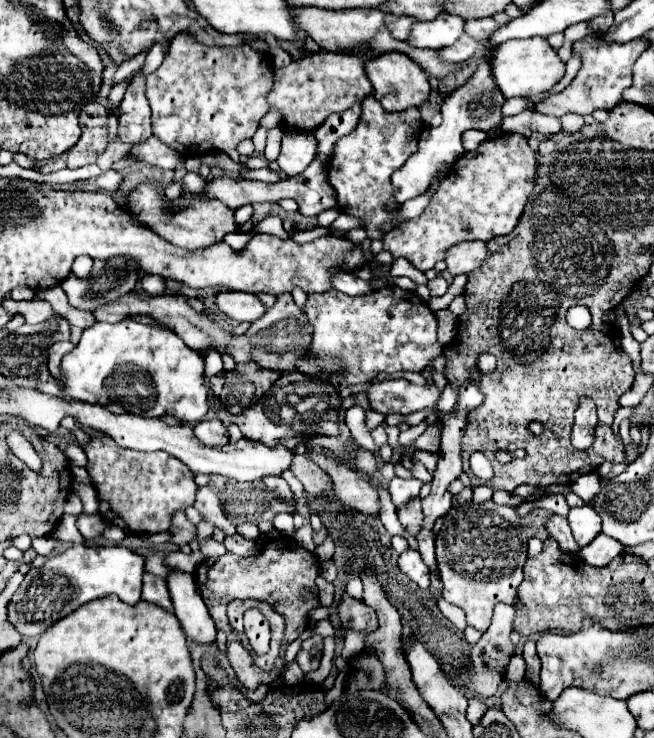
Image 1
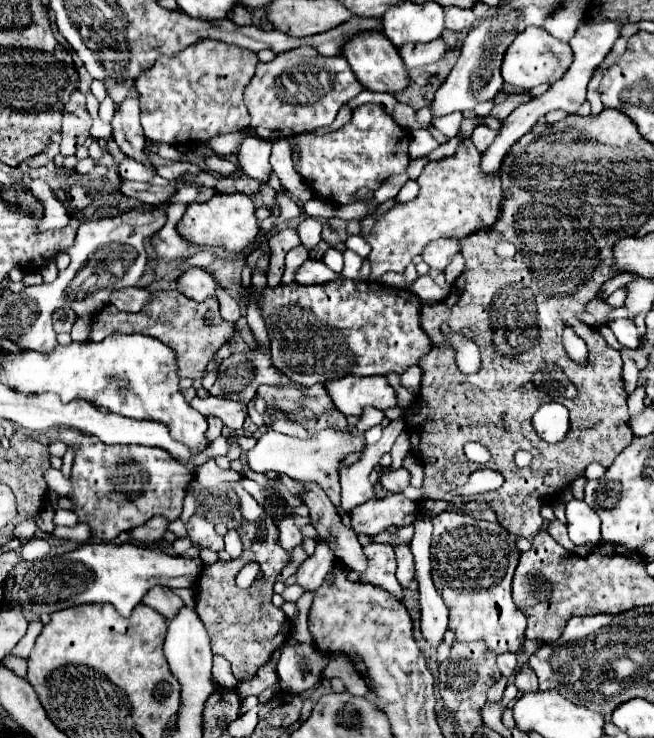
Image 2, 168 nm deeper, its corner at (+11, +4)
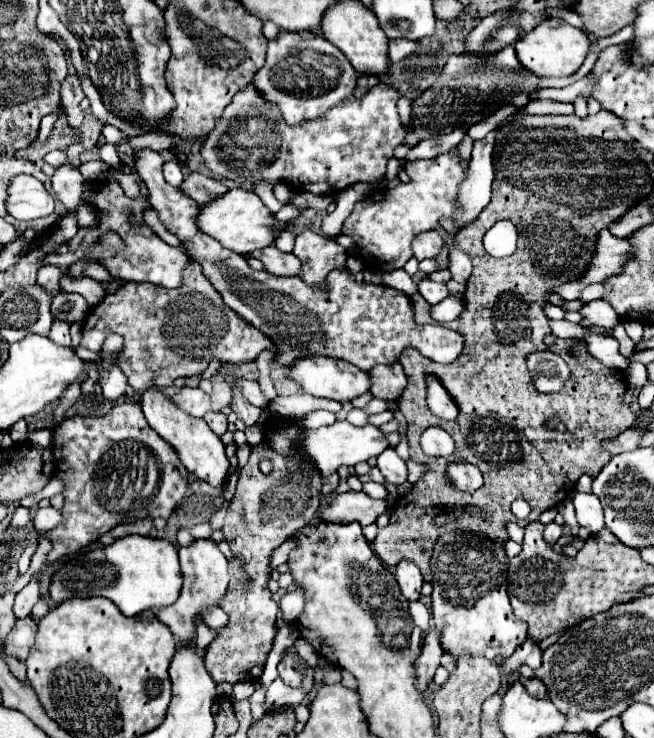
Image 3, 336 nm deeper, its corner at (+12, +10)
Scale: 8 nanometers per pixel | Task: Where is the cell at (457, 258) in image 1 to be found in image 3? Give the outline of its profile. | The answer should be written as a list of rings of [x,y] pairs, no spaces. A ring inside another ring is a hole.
[[[424,232],[424,234],[418,234],[412,242],[412,250],[414,250],[414,256],[418,260],[424,260],[424,258],[436,258],[436,254],[440,254],[440,250],[444,248],[444,238],[438,234],[438,232]]]

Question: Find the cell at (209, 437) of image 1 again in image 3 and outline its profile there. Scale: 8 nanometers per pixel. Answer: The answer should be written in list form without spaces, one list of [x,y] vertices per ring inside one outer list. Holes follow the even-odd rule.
[[[208,412],[208,414],[204,416],[204,420],[206,420],[206,424],[212,428],[212,432],[214,432],[214,434],[222,436],[222,434],[226,432],[228,420],[226,420],[226,416],[224,416],[224,414],[220,414],[220,412]]]

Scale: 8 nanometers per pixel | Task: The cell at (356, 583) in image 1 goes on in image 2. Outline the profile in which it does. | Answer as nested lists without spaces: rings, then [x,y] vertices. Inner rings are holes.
[[[367,544],[363,548],[363,554],[367,558],[367,568],[362,574],[350,571],[347,579],[351,582],[365,580],[371,584],[377,584],[381,588],[387,588],[387,592],[391,592],[391,596],[395,596],[397,600],[405,600],[403,588],[395,578],[395,554],[393,554],[393,546],[391,544]]]

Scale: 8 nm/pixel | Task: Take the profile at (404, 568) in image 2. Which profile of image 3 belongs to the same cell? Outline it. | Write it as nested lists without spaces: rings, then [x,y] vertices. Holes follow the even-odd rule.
[[[404,560],[404,562],[398,562],[396,564],[396,572],[394,572],[398,584],[400,584],[400,590],[402,594],[408,598],[408,600],[418,600],[420,598],[420,588],[422,588],[422,574],[418,570],[416,564]]]

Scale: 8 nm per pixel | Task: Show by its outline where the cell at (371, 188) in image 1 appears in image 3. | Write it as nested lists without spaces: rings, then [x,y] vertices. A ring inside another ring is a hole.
[[[250,84],[234,96],[232,104],[218,118],[216,128],[202,142],[202,158],[206,166],[220,178],[236,182],[240,182],[242,178],[244,182],[252,180],[252,184],[258,180],[272,180],[274,184],[284,182],[290,184],[294,190],[310,190],[314,194],[332,194],[356,182],[378,184],[386,174],[386,164],[394,156],[396,146],[400,146],[406,138],[406,128],[402,126],[396,110],[398,98],[400,96],[394,88],[378,84],[370,88],[360,100],[352,96],[340,102],[324,118],[308,120],[300,126],[286,126],[278,108],[266,104]]]

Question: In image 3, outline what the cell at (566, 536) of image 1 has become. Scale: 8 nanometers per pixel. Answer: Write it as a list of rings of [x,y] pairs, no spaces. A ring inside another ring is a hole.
[[[556,522],[546,524],[546,530],[544,530],[544,540],[546,540],[546,542],[554,544],[560,536],[562,536],[562,526],[560,526],[560,524],[556,524]]]

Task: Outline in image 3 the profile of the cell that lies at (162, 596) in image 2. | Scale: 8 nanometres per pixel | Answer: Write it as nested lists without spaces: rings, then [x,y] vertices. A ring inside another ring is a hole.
[[[196,538],[190,546],[181,547],[178,550],[181,570],[184,573],[184,586],[180,592],[180,598],[166,608],[154,610],[156,618],[164,622],[172,634],[178,638],[178,642],[188,642],[194,636],[194,616],[202,616],[202,610],[220,602],[228,588],[228,560],[218,550],[218,544],[210,538]]]

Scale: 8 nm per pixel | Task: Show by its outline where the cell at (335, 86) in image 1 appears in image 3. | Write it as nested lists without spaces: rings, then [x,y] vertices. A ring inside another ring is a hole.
[[[280,32],[278,38],[268,42],[266,64],[254,74],[252,84],[260,98],[274,104],[284,122],[296,126],[306,120],[316,120],[332,110],[342,100],[350,98],[356,88],[358,72],[346,56],[312,32]]]

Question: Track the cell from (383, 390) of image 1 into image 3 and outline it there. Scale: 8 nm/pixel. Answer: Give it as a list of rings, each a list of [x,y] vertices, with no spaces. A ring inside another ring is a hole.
[[[312,356],[312,358],[300,358],[296,366],[288,370],[288,376],[300,382],[300,386],[318,398],[326,400],[336,400],[336,402],[352,402],[356,396],[364,394],[370,390],[370,374],[352,366],[350,362],[340,362],[334,358],[324,358],[324,356]]]

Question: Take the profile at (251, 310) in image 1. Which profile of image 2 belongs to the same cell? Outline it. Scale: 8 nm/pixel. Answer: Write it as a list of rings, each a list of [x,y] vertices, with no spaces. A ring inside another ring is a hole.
[[[191,268],[183,272],[181,278],[177,280],[177,286],[187,298],[197,300],[197,302],[203,302],[205,298],[215,296],[215,280],[209,272],[201,268]]]

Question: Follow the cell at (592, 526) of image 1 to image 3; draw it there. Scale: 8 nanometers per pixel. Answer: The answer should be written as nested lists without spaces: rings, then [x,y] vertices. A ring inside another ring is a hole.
[[[576,492],[572,502],[574,502],[574,508],[576,508],[576,518],[578,518],[580,526],[590,530],[592,534],[596,534],[596,532],[600,532],[604,528],[602,504],[594,494]]]

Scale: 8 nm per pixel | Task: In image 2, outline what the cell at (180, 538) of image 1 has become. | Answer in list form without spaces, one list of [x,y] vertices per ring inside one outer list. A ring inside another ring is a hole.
[[[155,516],[153,520],[147,520],[143,526],[137,526],[137,528],[133,528],[131,532],[129,532],[129,536],[131,536],[131,540],[133,542],[157,542],[157,540],[161,540],[163,538],[163,534],[165,534],[165,530],[167,530],[167,520],[161,520],[161,516]]]

